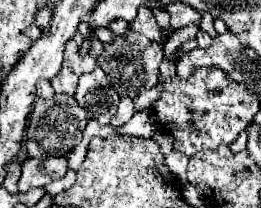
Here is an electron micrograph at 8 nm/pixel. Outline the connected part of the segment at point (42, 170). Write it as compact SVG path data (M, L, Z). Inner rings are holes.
M28 158L22 166L22 176L18 182L20 192L26 192L32 186L46 186L48 182L54 180L52 174L56 174L56 178L62 178L68 170L68 166L64 166L66 158Z

